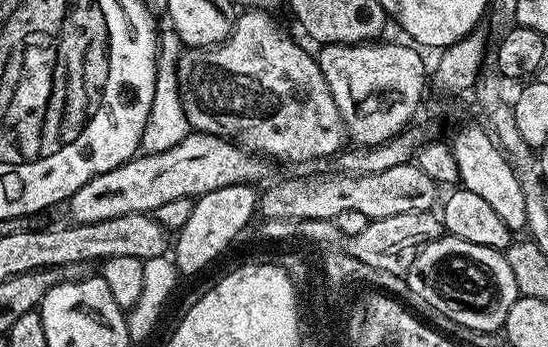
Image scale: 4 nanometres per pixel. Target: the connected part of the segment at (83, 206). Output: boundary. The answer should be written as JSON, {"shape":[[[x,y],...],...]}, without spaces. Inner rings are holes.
{"shape":[[[193,131],[180,144],[164,152],[142,152],[112,168],[112,172],[97,174],[70,197],[64,209],[70,217],[67,219],[75,226],[112,220],[112,216],[149,214],[171,200],[196,199],[217,188],[256,184],[265,176],[266,165],[265,159],[238,147],[227,138]]]}

